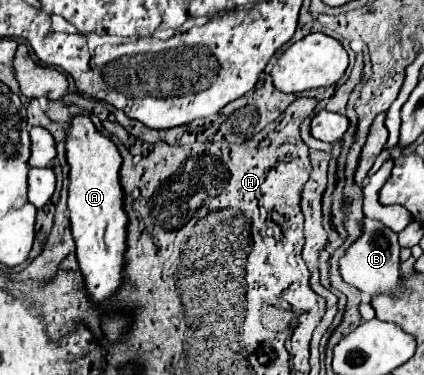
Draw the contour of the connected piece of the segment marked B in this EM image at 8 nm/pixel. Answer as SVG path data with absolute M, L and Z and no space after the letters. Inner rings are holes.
M366 218L362 220L362 234L358 240L354 240L346 254L338 260L340 276L346 284L356 286L360 292L366 296L376 296L376 294L394 294L398 292L400 284L400 246L398 243L398 234L384 226L378 220Z

